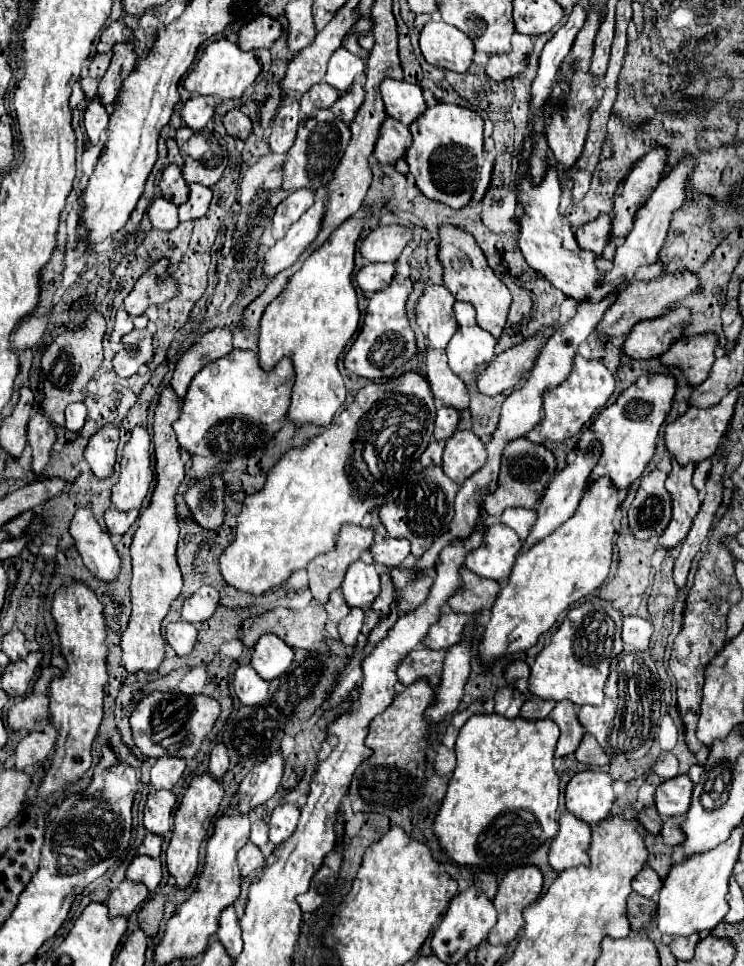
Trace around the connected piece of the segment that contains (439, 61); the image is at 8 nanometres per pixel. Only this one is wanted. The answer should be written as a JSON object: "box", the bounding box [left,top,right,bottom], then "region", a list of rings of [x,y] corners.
{"box":[419,19,475,73],"region":[[[433,19],[423,27],[419,43],[425,61],[435,67],[465,73],[473,63],[475,45],[471,39],[441,19]]]}

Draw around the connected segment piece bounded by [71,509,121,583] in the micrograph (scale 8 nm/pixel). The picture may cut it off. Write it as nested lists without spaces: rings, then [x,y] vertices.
[[[77,509],[71,521],[71,537],[83,557],[83,563],[105,583],[121,573],[121,559],[113,547],[111,535],[101,529],[91,509]]]

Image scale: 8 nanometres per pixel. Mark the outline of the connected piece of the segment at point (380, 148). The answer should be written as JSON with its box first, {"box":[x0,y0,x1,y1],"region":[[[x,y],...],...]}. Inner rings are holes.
{"box":[375,117,411,163],"region":[[[387,117],[383,121],[383,131],[379,131],[379,139],[375,143],[375,159],[379,163],[395,163],[405,155],[405,149],[411,145],[409,129],[397,119]]]}

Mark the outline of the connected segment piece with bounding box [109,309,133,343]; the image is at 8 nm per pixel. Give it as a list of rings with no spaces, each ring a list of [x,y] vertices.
[[[119,309],[119,311],[117,311],[117,315],[115,315],[115,327],[113,327],[113,331],[111,331],[109,341],[111,341],[111,343],[119,343],[119,341],[121,341],[121,337],[123,337],[125,333],[129,333],[131,329],[133,329],[131,315],[127,315],[127,311]]]

